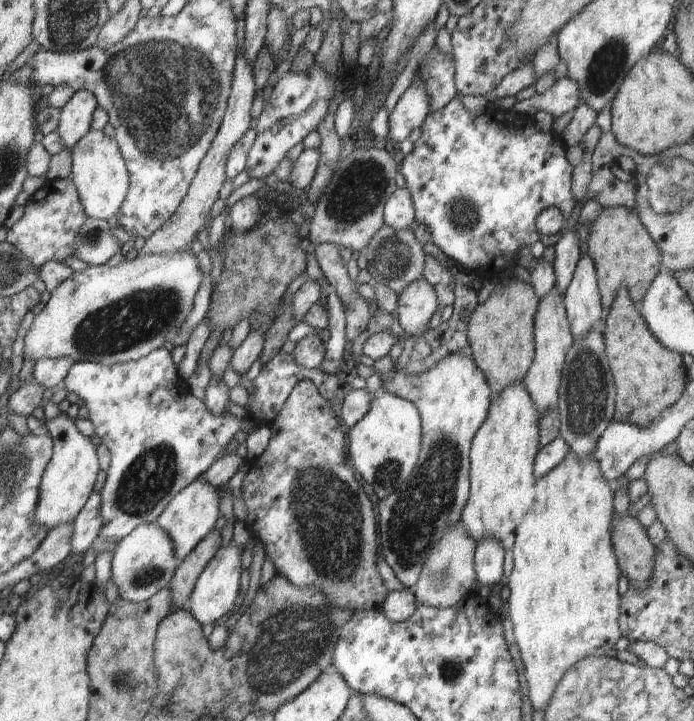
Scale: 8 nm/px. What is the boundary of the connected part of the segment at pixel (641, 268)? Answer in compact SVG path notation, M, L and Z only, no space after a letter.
M624 206L602 208L598 218L591 223L589 234L587 254L594 262L604 312L612 308L620 287L627 288L635 305L642 305L648 289L663 268L660 249L638 216Z

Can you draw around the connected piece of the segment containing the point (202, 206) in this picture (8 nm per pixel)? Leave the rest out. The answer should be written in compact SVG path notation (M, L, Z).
M244 48L235 59L233 72L233 83L231 93L227 102L225 115L220 123L217 135L214 137L206 156L202 159L192 182L190 183L186 196L182 199L176 212L162 226L145 240L144 246L140 248L137 256L150 256L150 254L176 254L191 248L194 236L204 230L208 225L207 218L212 210L212 205L219 198L220 188L227 181L226 165L232 148L238 139L250 128L252 116L250 110L256 93L256 84L252 76L253 65L244 56Z

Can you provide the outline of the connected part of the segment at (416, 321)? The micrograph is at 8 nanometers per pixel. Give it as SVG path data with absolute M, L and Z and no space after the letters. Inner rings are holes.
M423 277L410 282L398 297L396 316L408 336L424 336L431 330L430 320L438 308L434 287Z

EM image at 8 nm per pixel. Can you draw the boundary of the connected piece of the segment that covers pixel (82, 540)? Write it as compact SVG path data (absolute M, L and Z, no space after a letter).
M93 492L88 498L88 502L85 502L84 508L74 519L74 530L70 541L72 554L85 554L92 542L96 540L102 526L100 509L100 492Z

